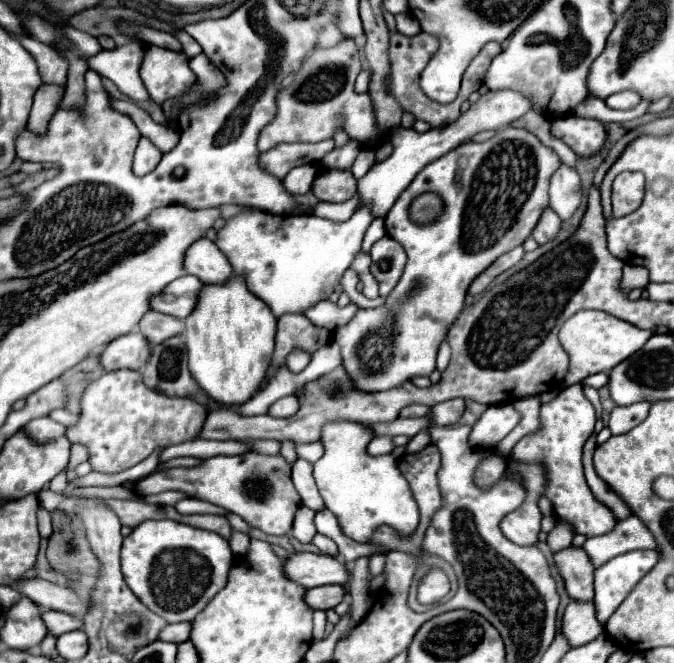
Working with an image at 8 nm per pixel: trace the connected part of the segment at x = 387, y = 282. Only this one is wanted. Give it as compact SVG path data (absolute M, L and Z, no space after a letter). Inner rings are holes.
M382 236L374 246L372 246L372 274L380 282L382 298L388 296L388 292L396 286L396 282L402 276L406 264L406 252L404 248L392 240L390 236Z

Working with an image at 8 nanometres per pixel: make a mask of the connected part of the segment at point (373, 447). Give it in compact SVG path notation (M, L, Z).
M376 436L370 446L368 446L368 454L372 456L380 456L380 454L390 454L394 450L394 438L390 436Z

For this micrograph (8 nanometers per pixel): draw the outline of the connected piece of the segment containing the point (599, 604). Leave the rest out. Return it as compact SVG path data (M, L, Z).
M640 550L616 556L595 571L596 596L593 602L596 604L596 616L602 624L632 592L632 588L640 582L640 578L644 578L644 574L654 568L656 562L658 562L656 550Z

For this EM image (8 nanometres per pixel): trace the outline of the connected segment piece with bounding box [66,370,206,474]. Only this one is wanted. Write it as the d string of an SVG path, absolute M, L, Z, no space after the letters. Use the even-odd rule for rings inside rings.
M116 370L108 372L102 378L94 380L84 396L82 396L82 412L80 420L76 426L68 428L66 436L70 442L80 442L90 450L90 462L94 472L104 472L104 474L116 474L122 470L128 470L148 458L154 448L158 446L170 446L170 444L180 444L186 440L194 440L200 432L200 424L204 424L206 410L196 404L190 398L168 398L162 392L154 392L144 386L142 374L134 370Z

